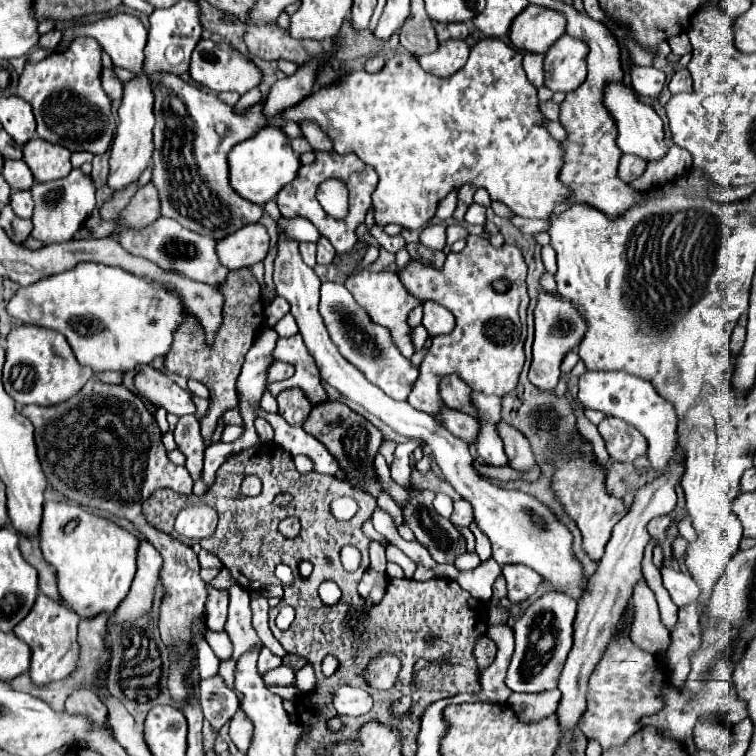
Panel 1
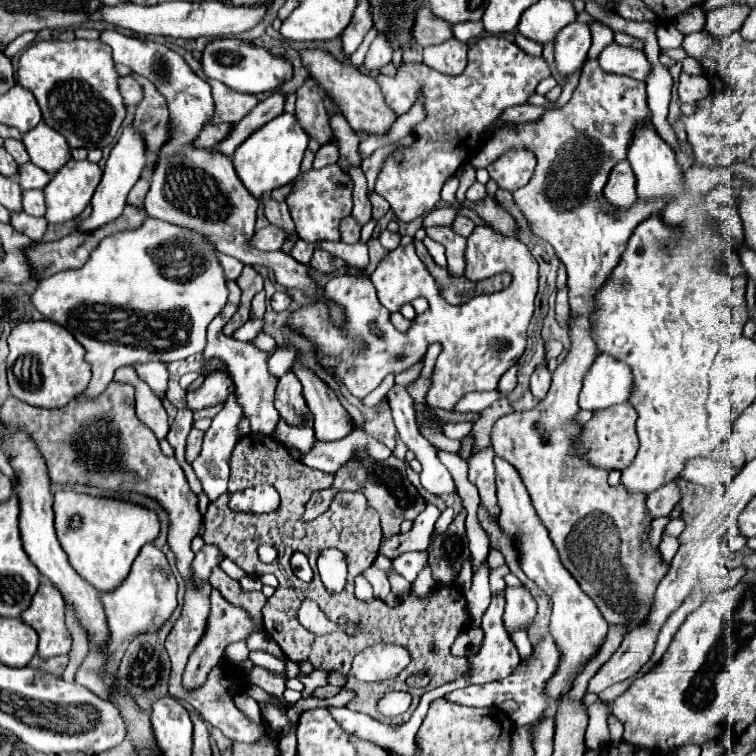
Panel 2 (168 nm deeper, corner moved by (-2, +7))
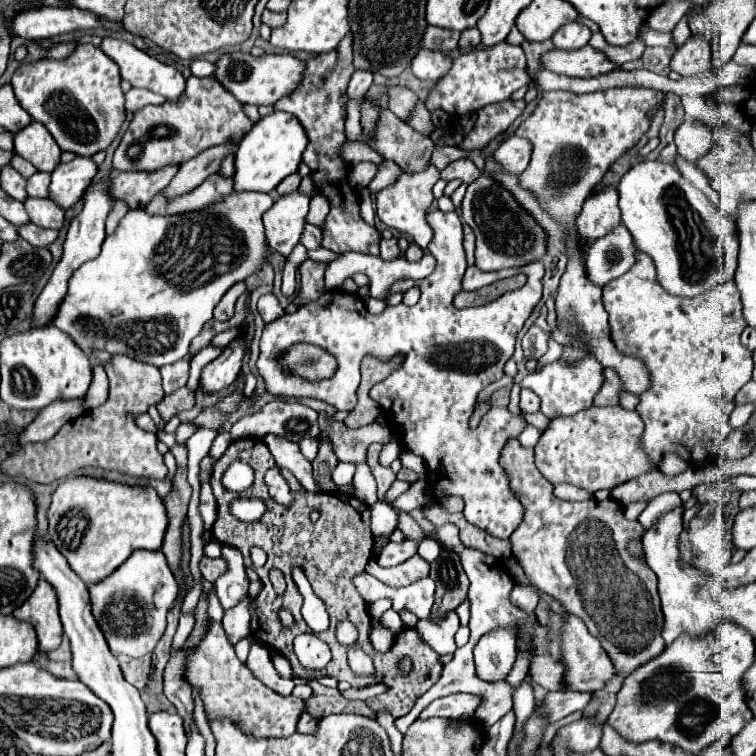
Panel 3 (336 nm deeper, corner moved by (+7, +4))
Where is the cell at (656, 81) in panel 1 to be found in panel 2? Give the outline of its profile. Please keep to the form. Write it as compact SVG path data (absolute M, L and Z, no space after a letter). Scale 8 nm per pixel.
M616 42L608 44L600 52L598 64L608 74L630 76L630 78L636 78L636 80L646 80L646 76L650 72L648 58L646 58L646 54L642 50L624 48L624 46L618 46Z

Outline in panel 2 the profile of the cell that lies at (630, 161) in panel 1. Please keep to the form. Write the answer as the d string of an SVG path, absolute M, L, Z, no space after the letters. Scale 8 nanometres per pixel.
M628 160L618 162L604 186L604 198L618 210L624 212L636 202L636 178L632 178L632 168Z

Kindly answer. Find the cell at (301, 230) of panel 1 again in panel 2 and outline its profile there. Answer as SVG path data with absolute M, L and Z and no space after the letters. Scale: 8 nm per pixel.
M322 242L318 248L324 248L340 258L346 260L346 264L356 266L364 270L370 262L368 258L368 246L366 244L344 244L344 242Z

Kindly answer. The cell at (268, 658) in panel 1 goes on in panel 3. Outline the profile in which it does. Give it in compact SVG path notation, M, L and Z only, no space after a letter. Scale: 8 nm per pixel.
M301 713L299 715L299 723L297 723L297 731L299 733L313 733L315 731L315 725L317 725L317 719L313 719L307 713Z

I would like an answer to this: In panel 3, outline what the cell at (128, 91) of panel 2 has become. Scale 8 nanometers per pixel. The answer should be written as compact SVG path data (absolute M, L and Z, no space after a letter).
M129 89L125 93L125 109L131 111L131 113L133 111L139 111L141 107L145 107L149 103L159 105L159 103L165 103L165 99L161 95L155 95L151 91L145 91L145 89Z

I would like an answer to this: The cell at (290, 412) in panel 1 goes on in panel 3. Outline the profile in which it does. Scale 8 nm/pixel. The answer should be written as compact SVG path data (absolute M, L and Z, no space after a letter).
M273 399L259 413L247 415L231 427L233 439L243 439L243 437L263 439L267 433L281 435L289 441L315 437L319 435L317 411L297 401Z

